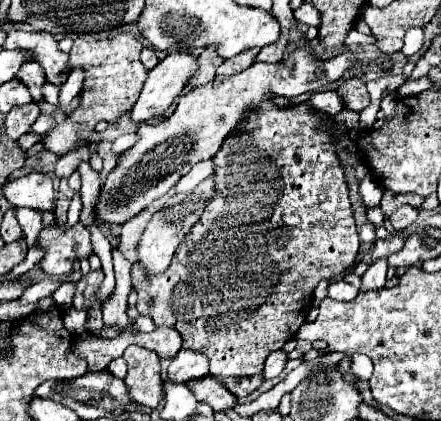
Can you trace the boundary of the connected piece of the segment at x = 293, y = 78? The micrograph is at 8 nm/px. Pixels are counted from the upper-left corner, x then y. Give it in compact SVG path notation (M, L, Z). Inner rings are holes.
M295 50L279 64L257 62L245 72L235 76L215 76L213 82L181 94L177 110L159 124L141 124L137 144L121 152L117 158L115 168L109 172L99 192L95 206L97 226L101 228L107 224L113 228L117 224L125 224L141 210L145 210L153 200L161 198L181 176L189 172L191 166L213 158L225 136L231 134L243 120L243 114L257 108L259 102L267 96L293 98L305 92L315 92L327 82L339 80L353 64L355 56L351 52L343 52L331 60L321 62L307 50Z

